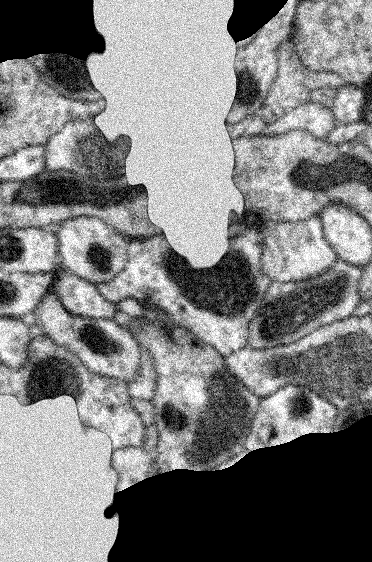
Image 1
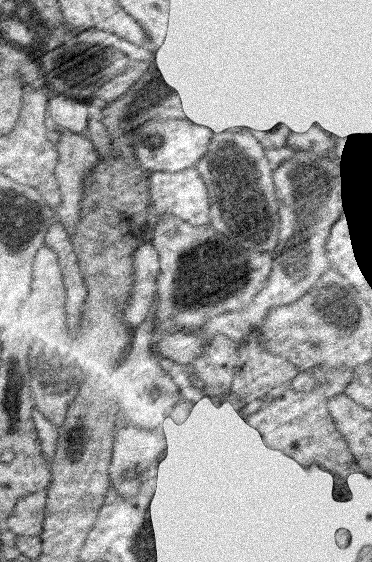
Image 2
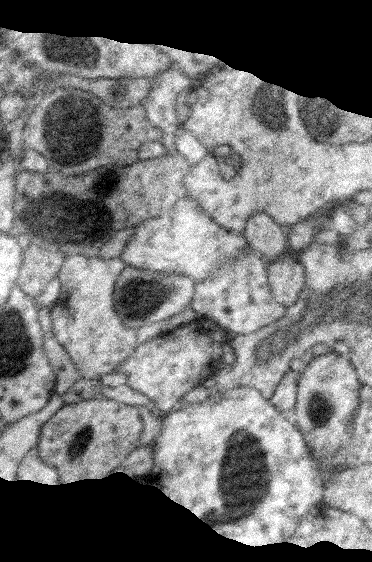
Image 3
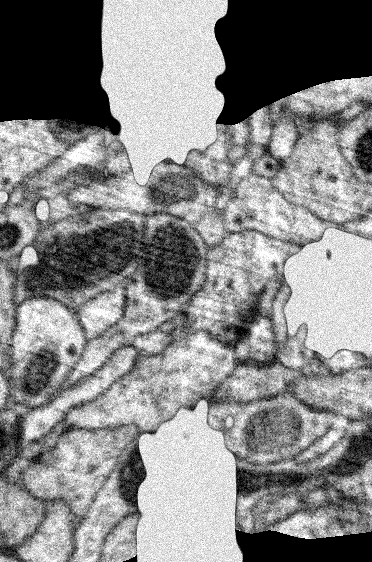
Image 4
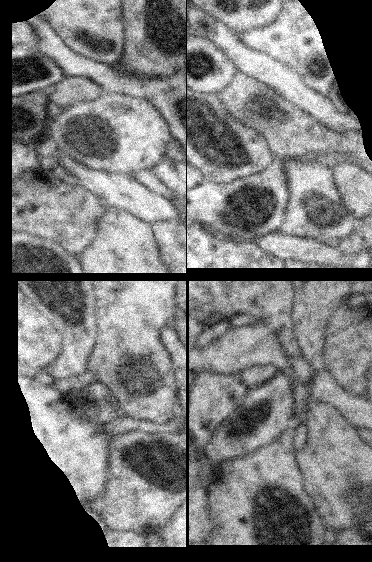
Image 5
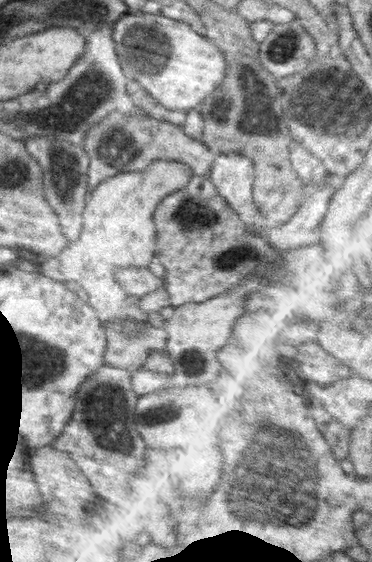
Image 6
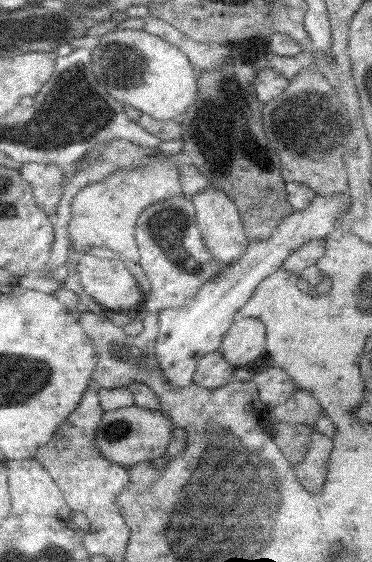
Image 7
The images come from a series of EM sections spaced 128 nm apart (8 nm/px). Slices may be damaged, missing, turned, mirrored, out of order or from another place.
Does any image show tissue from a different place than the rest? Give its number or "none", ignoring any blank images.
none

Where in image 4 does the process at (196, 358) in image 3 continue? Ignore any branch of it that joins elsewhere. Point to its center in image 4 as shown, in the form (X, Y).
(263, 347)

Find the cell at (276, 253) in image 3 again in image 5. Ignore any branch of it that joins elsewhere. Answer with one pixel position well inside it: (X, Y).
(235, 351)

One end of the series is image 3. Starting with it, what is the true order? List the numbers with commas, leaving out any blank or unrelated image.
3, 7, 6, 5, 4, 2, 1

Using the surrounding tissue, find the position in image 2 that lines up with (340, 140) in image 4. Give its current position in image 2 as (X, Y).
(323, 460)

